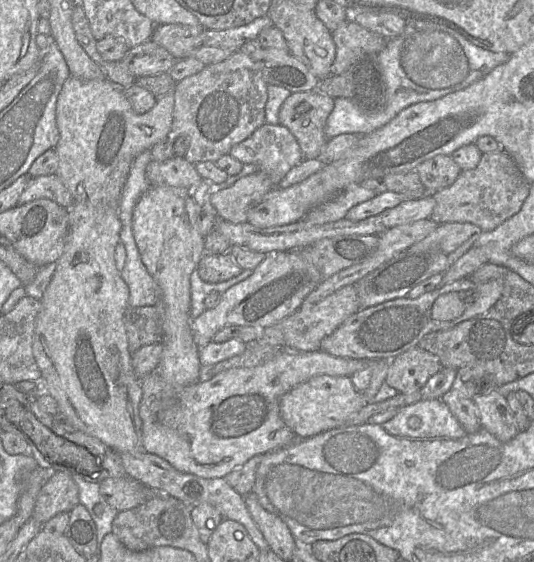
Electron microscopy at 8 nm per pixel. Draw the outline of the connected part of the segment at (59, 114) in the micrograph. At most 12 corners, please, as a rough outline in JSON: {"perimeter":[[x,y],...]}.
{"perimeter":[[72,75],[56,103],[63,253],[32,351],[76,430],[142,449],[123,321],[120,161],[171,131],[174,95],[132,109]]}

